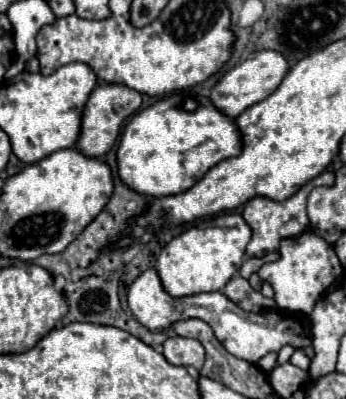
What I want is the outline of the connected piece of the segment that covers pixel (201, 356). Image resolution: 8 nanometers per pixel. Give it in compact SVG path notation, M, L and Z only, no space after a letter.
M173 336L163 344L163 356L175 366L193 366L201 370L205 362L205 348L193 338Z

